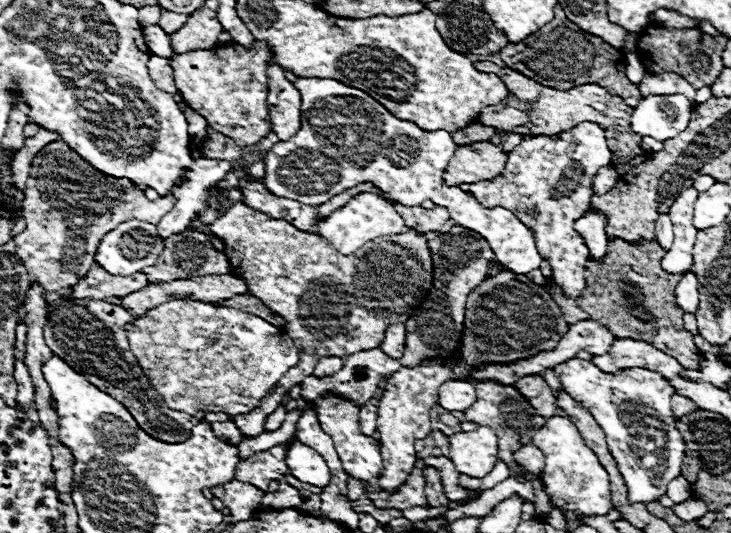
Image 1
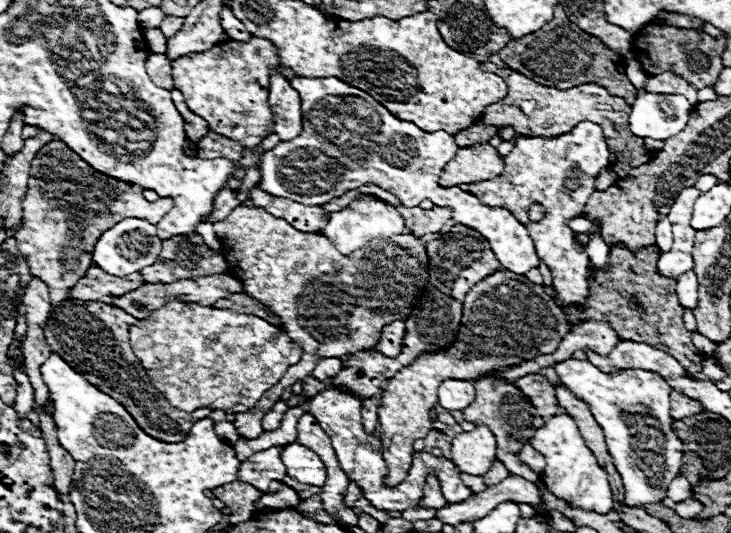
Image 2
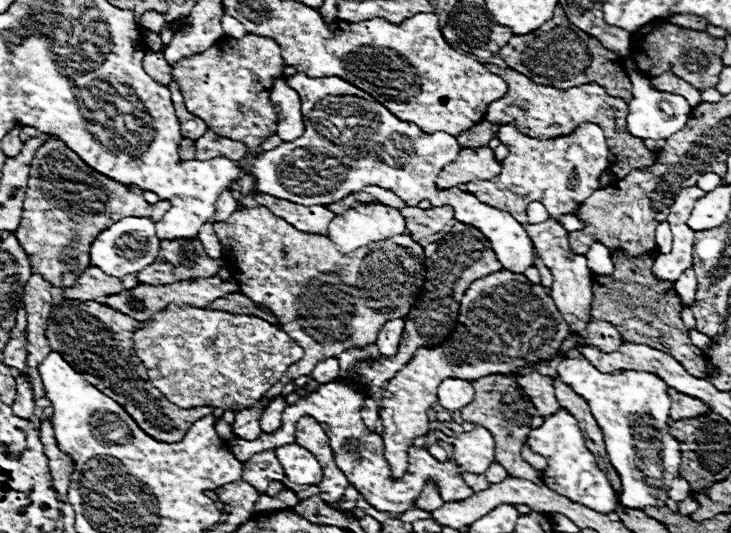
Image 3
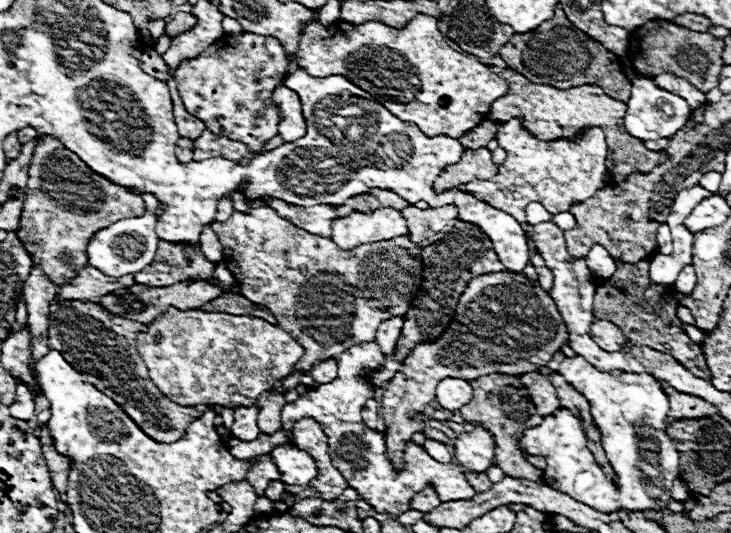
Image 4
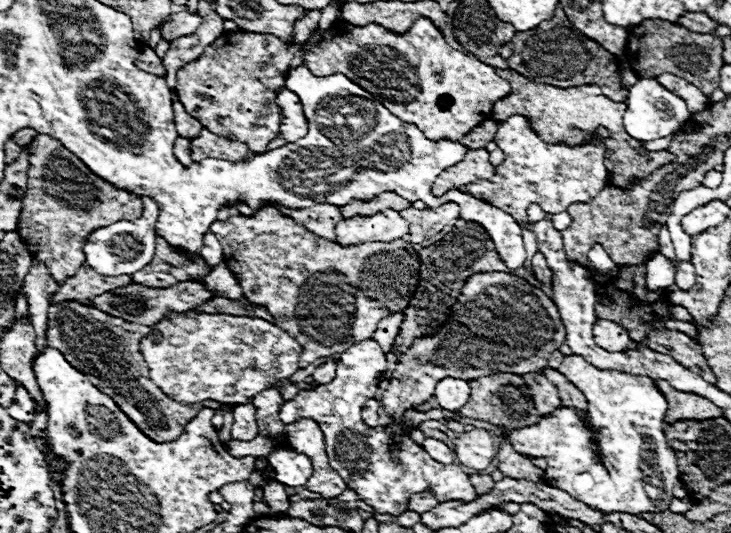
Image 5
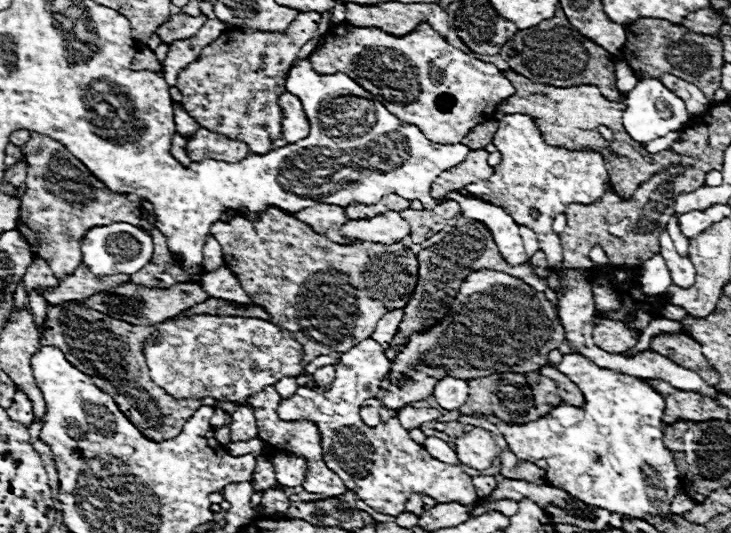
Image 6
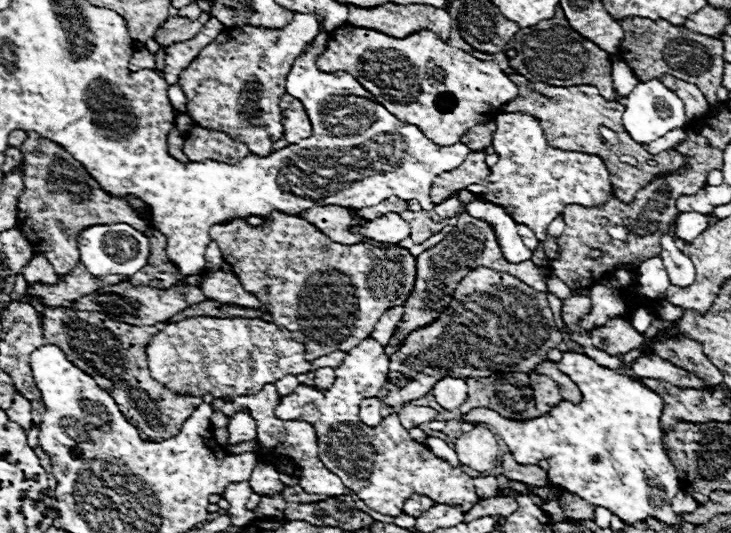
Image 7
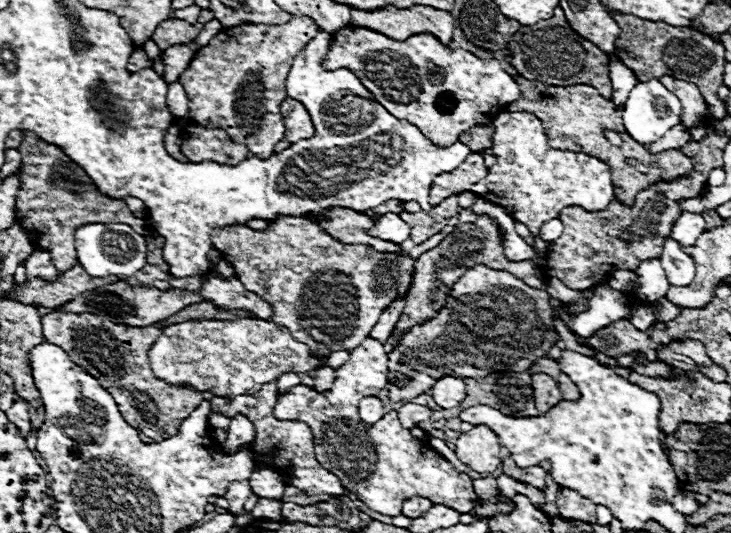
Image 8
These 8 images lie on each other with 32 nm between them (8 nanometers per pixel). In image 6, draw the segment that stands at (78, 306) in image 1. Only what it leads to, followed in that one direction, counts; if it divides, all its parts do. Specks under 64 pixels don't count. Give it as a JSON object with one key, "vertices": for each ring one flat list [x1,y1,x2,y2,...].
{"vertices":[[66,302,60,306,48,306,44,340,50,346,64,350,64,356,72,366,84,370,84,374,98,380,100,390,110,394,128,420,150,440,164,442,176,438,184,428,184,422,200,408,202,402,196,400,176,400,148,376,148,366,142,354,142,342,154,332,154,326,136,326,122,320,108,318,96,310,82,308,76,302]]}

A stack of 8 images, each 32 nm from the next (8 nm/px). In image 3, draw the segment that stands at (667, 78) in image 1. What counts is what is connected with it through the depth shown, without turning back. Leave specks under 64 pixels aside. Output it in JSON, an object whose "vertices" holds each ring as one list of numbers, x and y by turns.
{"vertices":[[665,72,659,76,652,77,650,82,656,90,684,96,690,102,692,108,702,102,700,100,700,92,692,84,688,84,686,80,677,77,671,72]]}

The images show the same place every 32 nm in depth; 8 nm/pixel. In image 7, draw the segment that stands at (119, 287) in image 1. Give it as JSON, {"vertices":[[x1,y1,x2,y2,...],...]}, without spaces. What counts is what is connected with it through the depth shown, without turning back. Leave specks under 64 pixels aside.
{"vertices":[[78,264,70,274,62,276,56,286,40,286,34,284,26,290,26,296,38,296,46,306,64,306,66,302,72,302,76,298,82,298,86,294,94,294,96,290,104,286,114,286,118,282,126,282,128,278,123,275,108,275,104,278,92,276,84,264]]}

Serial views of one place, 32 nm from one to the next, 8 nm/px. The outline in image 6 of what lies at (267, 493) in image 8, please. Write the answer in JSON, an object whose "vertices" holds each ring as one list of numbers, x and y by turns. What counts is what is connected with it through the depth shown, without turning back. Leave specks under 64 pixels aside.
{"vertices":[[258,456,256,458,256,470,254,470,254,482,252,482,252,486,254,486,254,490,266,490,266,488,270,488,270,486,276,486,278,482,276,482,276,474,274,474,274,468,272,468,272,464,264,458,264,456]]}

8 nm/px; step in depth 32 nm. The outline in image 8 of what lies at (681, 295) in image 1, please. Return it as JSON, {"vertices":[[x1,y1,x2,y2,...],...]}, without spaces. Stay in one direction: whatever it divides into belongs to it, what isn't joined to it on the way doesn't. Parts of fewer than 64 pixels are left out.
{"vertices":[[668,236,664,242,664,254,660,256,662,266,666,270,668,282,672,286,688,286,694,280,696,266,688,254,682,252,682,248]]}

